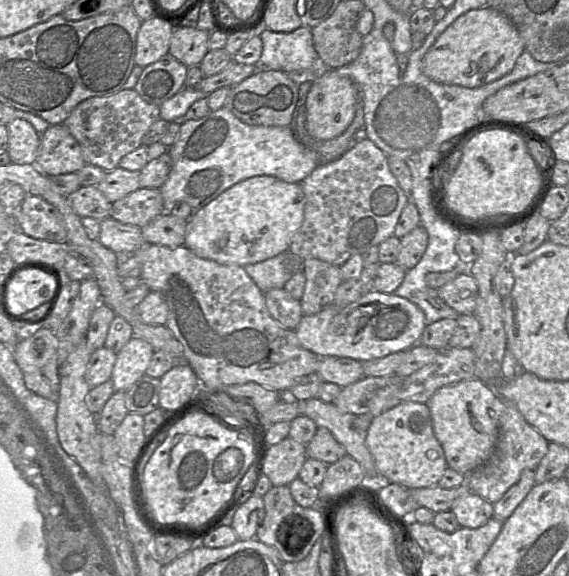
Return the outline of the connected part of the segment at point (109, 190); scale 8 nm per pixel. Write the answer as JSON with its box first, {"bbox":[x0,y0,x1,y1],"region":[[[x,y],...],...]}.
{"bbox":[96,167,141,203],"region":[[[120,167],[106,172],[103,180],[96,186],[113,203],[141,188],[138,171],[128,171]]]}

